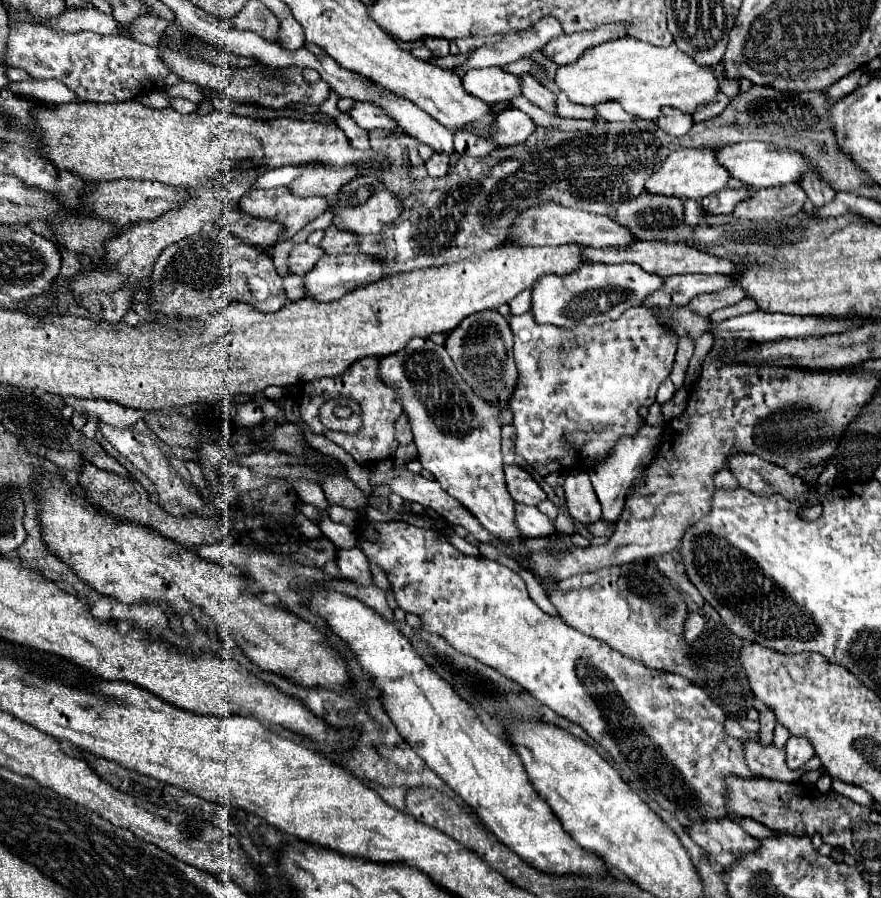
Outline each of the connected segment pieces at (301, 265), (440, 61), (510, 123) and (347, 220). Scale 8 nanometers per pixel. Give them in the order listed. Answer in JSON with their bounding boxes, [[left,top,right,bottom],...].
[[288,242,322,274],[429,50,472,69],[494,108,536,146],[328,174,404,236]]

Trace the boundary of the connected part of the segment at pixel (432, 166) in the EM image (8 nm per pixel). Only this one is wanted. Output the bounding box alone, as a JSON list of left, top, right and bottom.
[426,152,450,176]

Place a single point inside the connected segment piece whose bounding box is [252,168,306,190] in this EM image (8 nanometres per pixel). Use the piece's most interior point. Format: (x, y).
(279, 176)

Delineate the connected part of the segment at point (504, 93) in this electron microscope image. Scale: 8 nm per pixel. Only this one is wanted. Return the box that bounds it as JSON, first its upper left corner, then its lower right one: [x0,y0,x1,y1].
[462,68,520,102]

